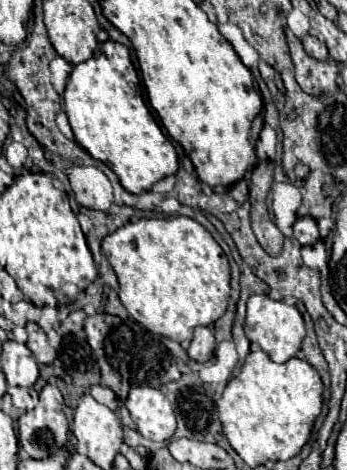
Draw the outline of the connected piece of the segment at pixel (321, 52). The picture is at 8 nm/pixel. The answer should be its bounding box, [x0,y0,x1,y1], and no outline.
[303,35,329,61]

